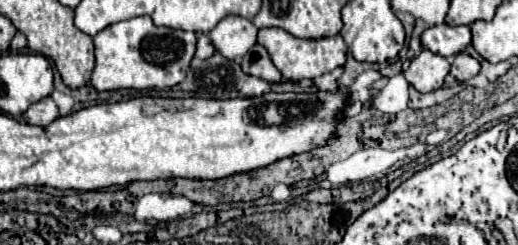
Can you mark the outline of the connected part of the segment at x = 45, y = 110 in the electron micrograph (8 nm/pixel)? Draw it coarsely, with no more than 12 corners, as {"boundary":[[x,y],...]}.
{"boundary":[[51,96],[31,104],[29,124],[49,126],[59,116]]}

